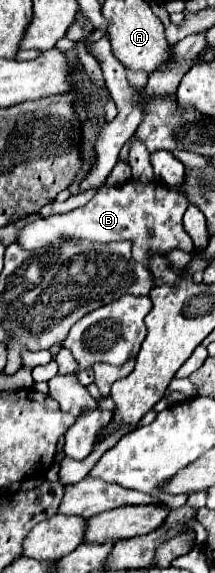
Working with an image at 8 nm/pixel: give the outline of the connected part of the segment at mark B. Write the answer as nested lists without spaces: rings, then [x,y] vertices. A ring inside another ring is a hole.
[[[129,180],[129,182],[117,184],[117,186],[101,186],[97,190],[97,194],[85,206],[75,208],[67,214],[41,218],[41,220],[29,224],[27,228],[23,228],[19,234],[19,244],[27,250],[39,250],[39,248],[49,248],[55,242],[69,242],[69,240],[87,240],[87,242],[103,242],[103,244],[129,240],[133,244],[133,260],[143,264],[145,268],[149,268],[153,256],[167,258],[167,254],[173,250],[185,250],[187,254],[197,256],[197,250],[195,250],[189,234],[185,234],[185,230],[181,226],[181,218],[183,218],[187,206],[188,200],[185,198],[185,194],[181,194],[179,190],[171,190],[167,186],[161,186],[159,182]]]

